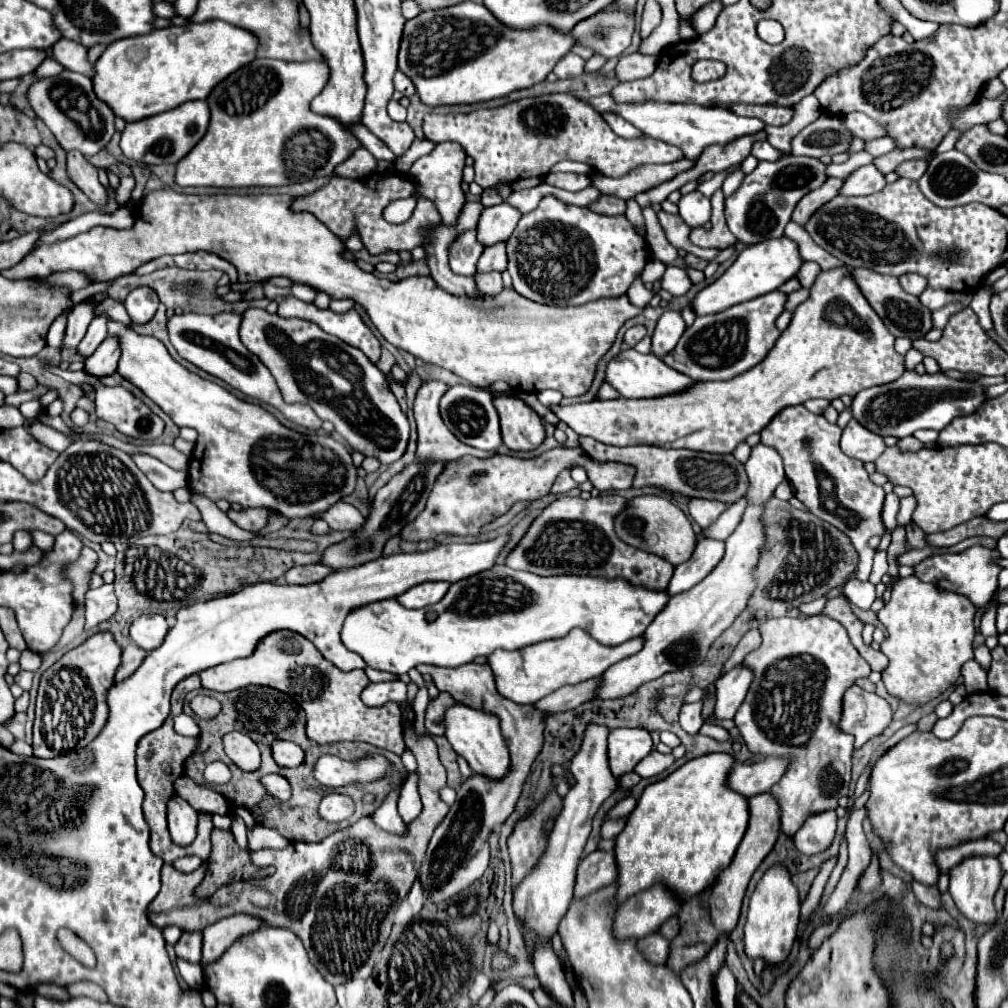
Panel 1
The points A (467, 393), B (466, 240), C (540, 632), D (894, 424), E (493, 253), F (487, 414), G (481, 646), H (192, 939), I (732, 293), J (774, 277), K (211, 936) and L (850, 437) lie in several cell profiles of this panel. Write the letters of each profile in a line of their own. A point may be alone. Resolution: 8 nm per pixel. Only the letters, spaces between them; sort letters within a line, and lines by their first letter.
A F
B
C G
D
E
H
I J
K
L

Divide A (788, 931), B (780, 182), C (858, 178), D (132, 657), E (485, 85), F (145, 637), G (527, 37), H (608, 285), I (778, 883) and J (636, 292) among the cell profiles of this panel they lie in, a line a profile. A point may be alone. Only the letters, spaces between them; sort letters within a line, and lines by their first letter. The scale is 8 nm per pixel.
A I
B
C
D
E G
F
H
J

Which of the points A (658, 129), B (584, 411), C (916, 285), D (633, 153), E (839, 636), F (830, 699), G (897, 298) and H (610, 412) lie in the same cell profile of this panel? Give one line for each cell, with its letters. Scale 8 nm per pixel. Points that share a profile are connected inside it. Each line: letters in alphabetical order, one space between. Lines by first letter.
A
B H
C
D
E F
G

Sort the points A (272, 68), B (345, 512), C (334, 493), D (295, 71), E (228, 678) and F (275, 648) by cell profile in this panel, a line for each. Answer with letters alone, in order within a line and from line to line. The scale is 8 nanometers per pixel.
A D
B
C
E F

